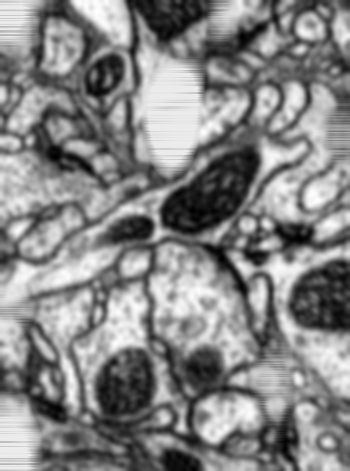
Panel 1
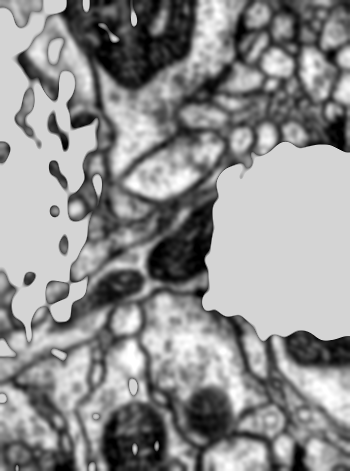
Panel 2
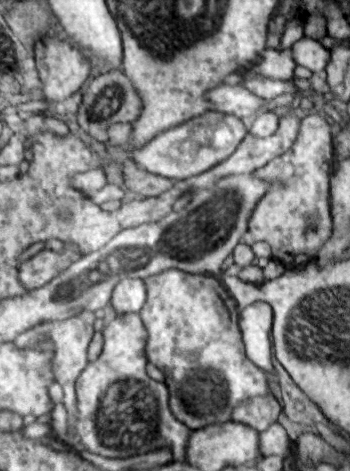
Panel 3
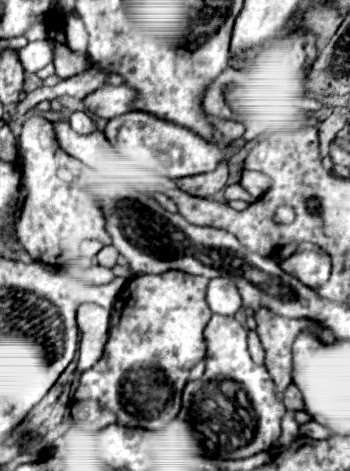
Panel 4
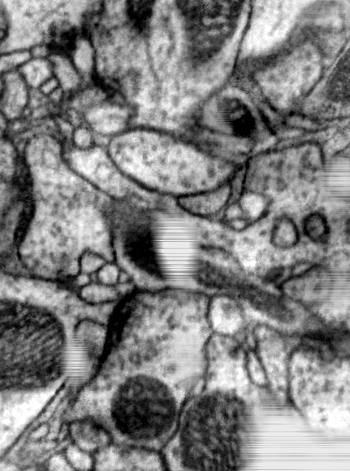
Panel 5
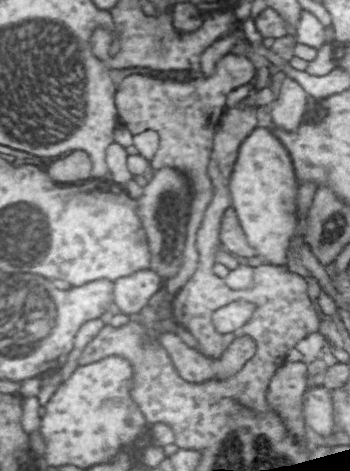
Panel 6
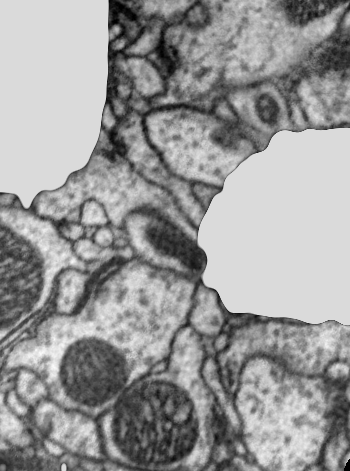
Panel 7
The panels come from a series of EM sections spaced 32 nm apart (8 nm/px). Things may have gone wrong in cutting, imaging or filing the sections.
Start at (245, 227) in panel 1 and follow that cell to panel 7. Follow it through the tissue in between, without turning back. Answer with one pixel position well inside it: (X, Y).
(104, 237)

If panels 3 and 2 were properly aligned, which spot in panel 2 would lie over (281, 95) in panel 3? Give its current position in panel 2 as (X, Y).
(256, 107)

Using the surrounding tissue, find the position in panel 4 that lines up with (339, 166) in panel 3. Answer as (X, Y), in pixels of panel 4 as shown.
(10, 166)

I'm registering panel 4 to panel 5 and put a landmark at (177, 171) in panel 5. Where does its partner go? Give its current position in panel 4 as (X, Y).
(175, 153)

